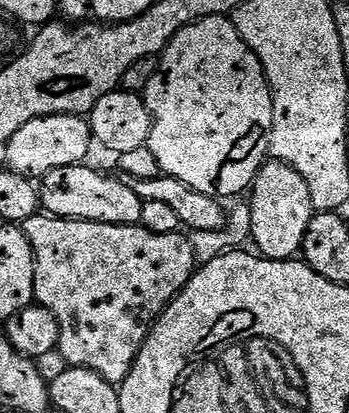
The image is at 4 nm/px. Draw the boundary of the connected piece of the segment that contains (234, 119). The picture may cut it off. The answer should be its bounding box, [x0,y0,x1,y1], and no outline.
[144,17,272,200]

